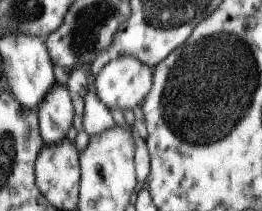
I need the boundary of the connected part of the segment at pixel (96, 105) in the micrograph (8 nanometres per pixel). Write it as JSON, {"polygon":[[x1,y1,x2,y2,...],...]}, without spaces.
{"polygon":[[95,89,86,90,83,97,81,129,88,135,98,135,114,125,108,108,97,98]]}

